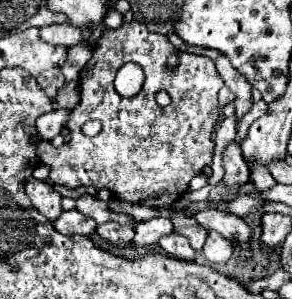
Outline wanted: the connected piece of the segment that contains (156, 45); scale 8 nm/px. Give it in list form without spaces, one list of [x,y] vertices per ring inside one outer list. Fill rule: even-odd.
[[[132,20],[132,22],[124,22],[116,30],[106,28],[102,36],[98,38],[98,42],[94,44],[92,58],[86,62],[86,66],[80,72],[80,84],[78,84],[80,102],[70,112],[70,120],[66,122],[66,128],[70,130],[72,138],[60,148],[42,146],[40,142],[36,150],[38,158],[50,166],[50,180],[54,184],[62,184],[66,188],[78,188],[78,186],[108,188],[114,192],[116,198],[132,202],[132,204],[148,204],[152,208],[172,206],[188,190],[192,176],[202,172],[204,166],[212,162],[212,152],[214,152],[212,130],[220,118],[218,90],[222,86],[224,82],[220,80],[220,74],[216,72],[216,66],[210,58],[176,50],[166,36],[148,32],[144,24]],[[174,54],[178,56],[180,64],[176,68],[168,68],[166,60]],[[126,62],[138,62],[146,74],[142,90],[130,98],[124,98],[114,90],[114,76],[118,68]],[[158,90],[164,90],[170,94],[172,98],[170,106],[162,108],[156,104],[154,94]],[[88,120],[100,120],[102,132],[92,138],[86,136],[82,132],[82,126]]]

